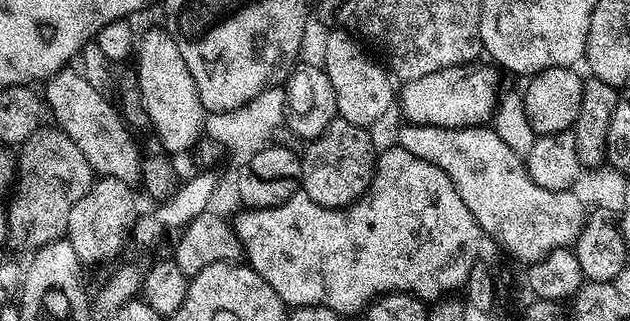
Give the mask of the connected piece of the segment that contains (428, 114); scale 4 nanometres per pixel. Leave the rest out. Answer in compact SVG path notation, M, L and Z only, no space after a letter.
M469 63L467 65L455 65L449 69L443 69L442 71L436 71L430 75L424 75L422 79L414 79L413 81L403 82L402 88L404 90L399 90L398 93L398 105L401 105L404 108L405 118L411 119L416 123L423 123L425 125L442 125L444 127L450 127L451 129L467 129L469 127L484 127L493 120L495 108L498 104L498 92L496 93L496 75L495 73L480 65L481 63Z

